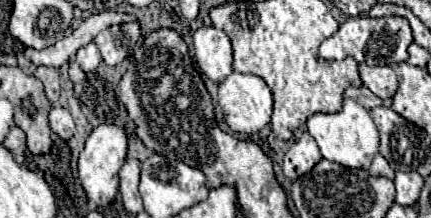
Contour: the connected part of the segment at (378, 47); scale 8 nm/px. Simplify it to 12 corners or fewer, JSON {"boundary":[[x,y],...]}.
{"boundary":[[351,17],[325,39],[327,61],[407,61],[405,17]]}

